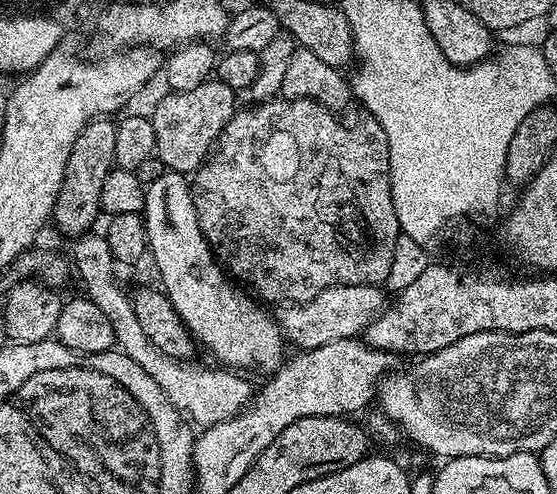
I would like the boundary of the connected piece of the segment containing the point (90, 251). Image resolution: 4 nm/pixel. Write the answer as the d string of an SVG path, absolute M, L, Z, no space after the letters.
M95 233L80 234L70 243L69 262L73 267L74 277L76 274L80 284L83 285L82 293L93 304L97 304L97 308L105 312L109 324L113 324L115 346L125 356L141 364L141 368L145 368L145 372L153 376L157 388L165 392L167 399L175 405L175 409L192 423L200 422L200 427L206 428L213 424L221 424L221 420L237 416L251 403L253 397L253 385L251 386L247 376L230 368L216 368L214 365L197 366L197 362L193 360L165 356L165 352L161 352L161 348L157 348L157 344L153 344L153 340L149 340L149 336L141 332L141 324L137 324L134 301L130 297L126 298L122 288L115 283L117 263L109 252L107 239L102 233Z

